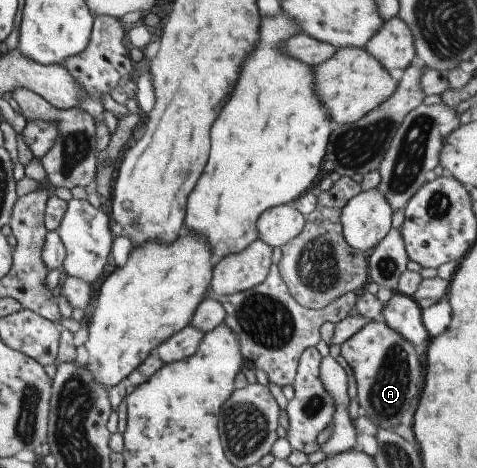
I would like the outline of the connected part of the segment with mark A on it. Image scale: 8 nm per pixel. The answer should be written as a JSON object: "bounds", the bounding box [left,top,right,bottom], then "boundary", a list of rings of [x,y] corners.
{"bounds":[340,321,425,430],"boundary":[[[371,321],[361,330],[358,330],[349,340],[340,344],[340,355],[345,362],[351,366],[353,376],[357,382],[358,395],[356,400],[359,403],[361,412],[379,429],[394,430],[403,424],[405,420],[411,420],[417,410],[417,400],[425,382],[423,366],[419,362],[419,354],[415,345],[403,338],[393,327],[384,322]]]}

